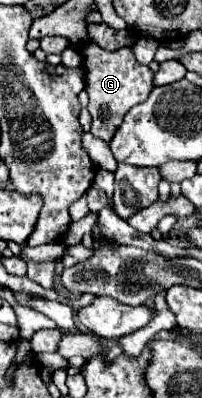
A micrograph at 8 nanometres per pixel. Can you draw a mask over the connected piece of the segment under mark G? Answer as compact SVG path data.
M84 43L80 47L82 65L86 69L86 93L90 97L88 111L92 115L92 129L90 133L100 137L102 141L110 141L118 125L122 123L124 115L138 103L146 101L148 93L152 91L152 77L154 73L140 65L130 47L122 47L118 51L106 51L96 43Z

